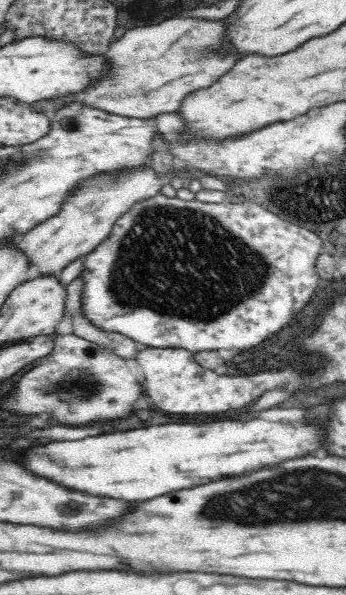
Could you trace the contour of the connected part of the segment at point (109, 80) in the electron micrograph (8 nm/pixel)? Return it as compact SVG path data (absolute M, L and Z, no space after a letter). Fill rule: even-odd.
M193 16L171 18L159 26L135 27L104 52L106 69L98 77L79 92L34 102L32 110L49 114L76 102L127 118L146 119L161 113L177 113L189 94L213 86L245 56L235 47L225 47L227 32L230 32L228 20Z

